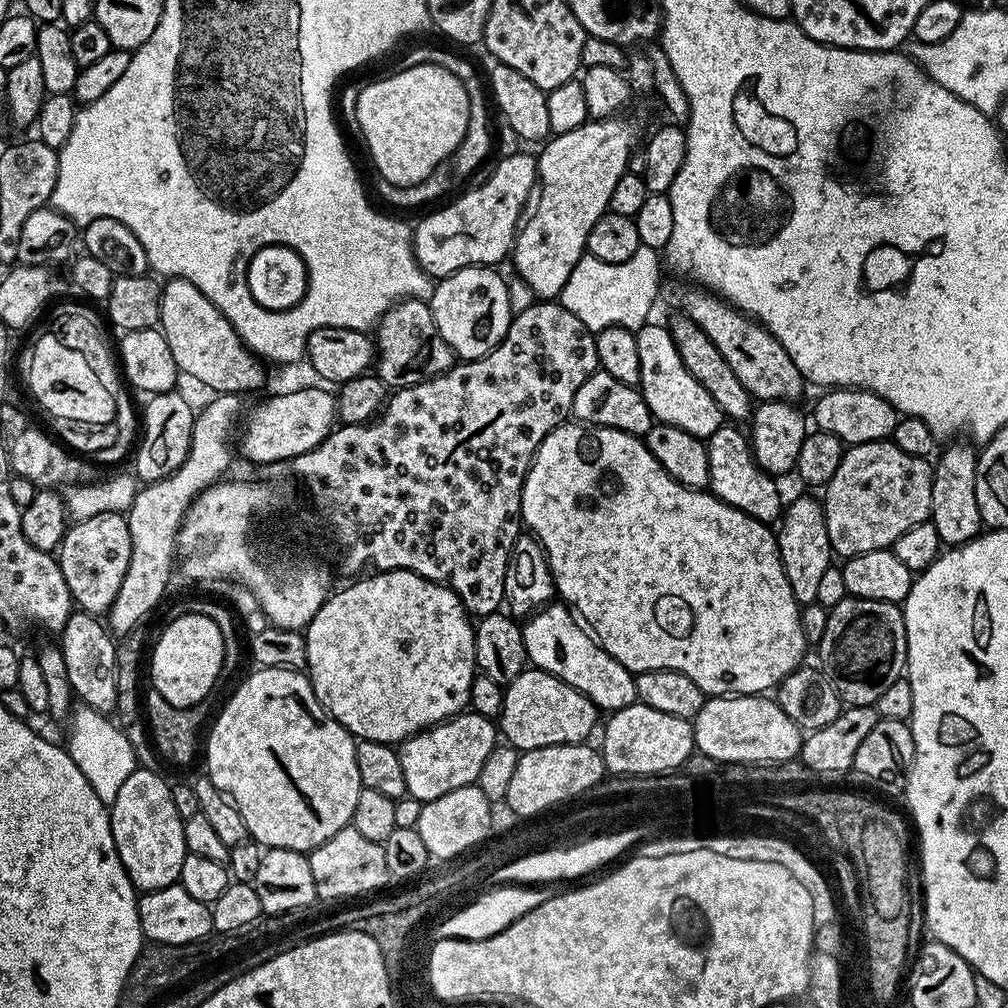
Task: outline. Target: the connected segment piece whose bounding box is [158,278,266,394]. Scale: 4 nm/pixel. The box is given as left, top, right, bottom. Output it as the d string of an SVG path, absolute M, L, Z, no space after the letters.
M175 278L163 285L158 327L166 338L166 346L170 346L170 354L174 354L177 369L213 388L213 393L245 394L263 386L265 361L242 343L222 310L218 310L198 286Z

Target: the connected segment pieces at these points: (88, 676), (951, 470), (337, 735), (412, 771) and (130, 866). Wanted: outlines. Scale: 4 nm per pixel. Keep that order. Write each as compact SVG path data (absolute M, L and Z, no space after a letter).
M74 610L59 635L58 647L62 650L67 677L70 678L75 697L85 707L96 709L104 715L113 713L117 700L116 649L118 646L103 621L91 612Z
M968 442L949 443L945 447L949 448L944 453L941 451L935 457L932 470L932 489L930 490L932 515L930 517L930 523L934 526L934 530L938 530L938 538L940 539L941 545L944 546L959 546L965 544L966 542L970 542L975 536L981 535L982 532L980 511L978 510L978 494L976 493L976 461L978 459L978 452L971 443L968 443L969 445L960 443Z
M261 667L252 671L256 672L250 673L225 702L220 717L211 721L212 733L206 736L206 775L238 806L255 843L265 849L289 848L307 854L352 823L361 789L356 740L320 705L304 672Z
M465 710L460 715L453 716L451 720L446 720L443 724L435 724L433 728L427 728L426 731L420 732L417 736L403 741L399 745L398 751L402 762L402 774L406 774L407 795L414 797L415 800L427 802L442 798L442 794L450 794L450 790L475 785L482 765L486 763L490 750L495 748L497 743L497 725L485 716L480 716L471 710Z
M137 766L130 778L126 778L126 782L118 789L118 798L114 798L110 806L110 815L114 846L118 850L122 866L128 871L133 888L141 893L153 892L179 881L182 862L188 856L188 847L184 837L184 817L178 814L174 806L172 784L169 781L164 781L152 768Z

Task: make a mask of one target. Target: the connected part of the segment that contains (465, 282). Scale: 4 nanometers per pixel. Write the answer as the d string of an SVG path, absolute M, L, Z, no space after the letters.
M492 266L463 268L443 277L430 293L436 332L452 347L461 361L477 360L494 351L502 342L513 318L506 280Z

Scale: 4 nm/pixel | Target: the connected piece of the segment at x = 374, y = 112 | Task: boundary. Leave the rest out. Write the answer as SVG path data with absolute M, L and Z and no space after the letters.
M437 64L404 66L401 72L396 72L385 80L376 80L373 84L366 85L356 100L356 120L368 143L368 152L380 171L379 179L398 186L422 182L426 174L441 167L462 142L469 118L470 98L466 94L466 86L462 86L462 82L458 82L450 70Z

